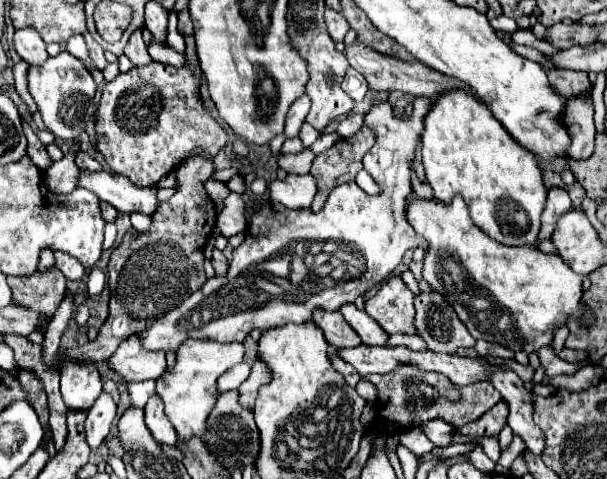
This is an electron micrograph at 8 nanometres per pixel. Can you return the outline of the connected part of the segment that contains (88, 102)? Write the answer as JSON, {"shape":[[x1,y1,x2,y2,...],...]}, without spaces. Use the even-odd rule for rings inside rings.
{"shape":[[62,51,56,57,48,57,42,65,30,67,28,89,38,105,46,129,56,137,64,141,76,141,80,133,86,131,86,121,96,111,96,81,74,55]]}

